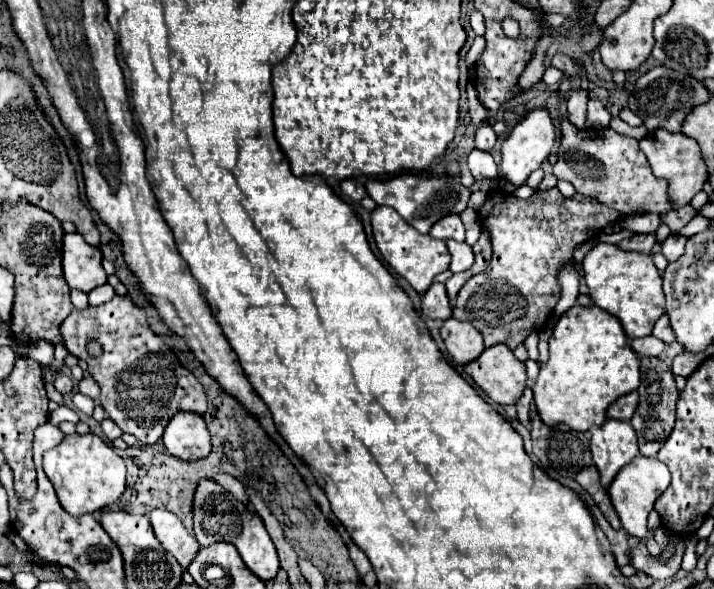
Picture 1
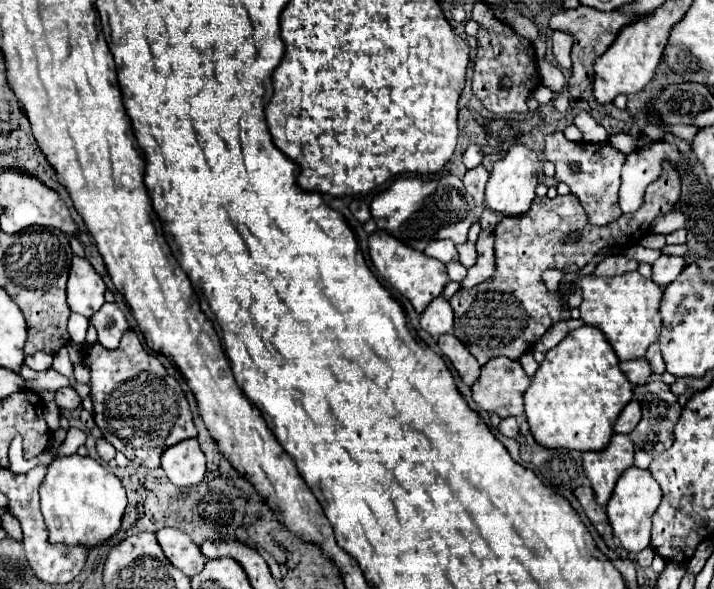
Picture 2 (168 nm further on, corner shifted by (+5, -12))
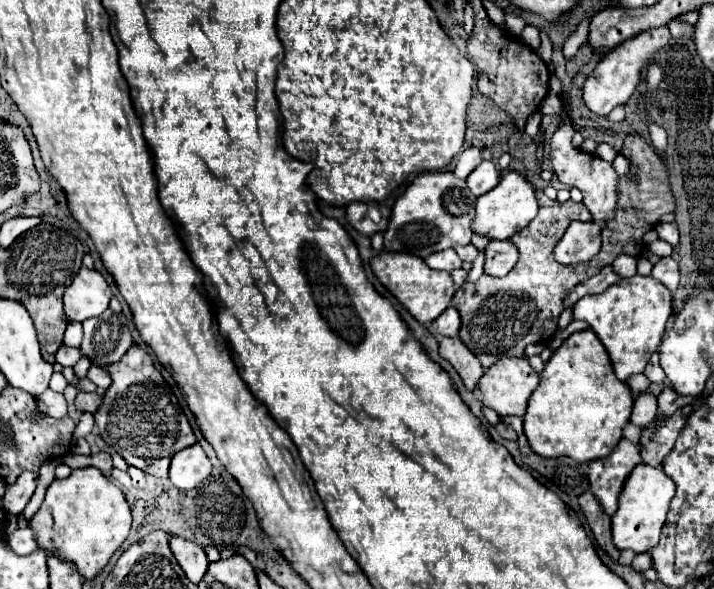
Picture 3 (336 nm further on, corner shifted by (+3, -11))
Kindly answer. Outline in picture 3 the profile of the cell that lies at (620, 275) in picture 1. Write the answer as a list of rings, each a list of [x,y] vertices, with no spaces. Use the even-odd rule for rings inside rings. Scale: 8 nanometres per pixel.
[[[632,275],[608,287],[600,295],[586,295],[574,305],[574,319],[582,319],[600,337],[620,381],[642,373],[650,355],[660,347],[666,323],[672,315],[670,291],[652,277]]]

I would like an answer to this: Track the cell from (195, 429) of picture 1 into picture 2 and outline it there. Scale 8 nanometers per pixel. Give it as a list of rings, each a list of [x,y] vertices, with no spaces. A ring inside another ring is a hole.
[[[190,438],[170,446],[162,454],[162,468],[176,486],[194,486],[204,480],[206,456],[202,454],[198,440]]]

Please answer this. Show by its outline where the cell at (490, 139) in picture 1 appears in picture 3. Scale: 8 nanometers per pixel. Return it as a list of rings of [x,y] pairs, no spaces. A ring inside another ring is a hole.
[[[476,147],[466,149],[458,159],[454,175],[460,177],[460,179],[466,179],[470,175],[470,171],[474,171],[480,165],[480,161],[482,161],[482,151],[480,149],[476,149]]]

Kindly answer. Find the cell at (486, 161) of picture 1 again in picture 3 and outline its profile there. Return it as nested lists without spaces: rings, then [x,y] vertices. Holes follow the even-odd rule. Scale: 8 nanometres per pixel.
[[[482,161],[480,167],[476,167],[468,177],[466,177],[466,185],[474,195],[484,195],[488,193],[492,187],[496,187],[500,179],[500,173],[496,171],[492,161]]]

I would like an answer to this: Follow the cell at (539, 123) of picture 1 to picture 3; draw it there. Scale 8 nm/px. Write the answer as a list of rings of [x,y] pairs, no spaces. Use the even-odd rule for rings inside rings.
[[[506,171],[500,175],[498,185],[488,191],[488,195],[478,197],[476,201],[476,219],[472,223],[472,229],[476,233],[484,233],[490,239],[508,239],[516,231],[524,229],[538,213],[536,203],[536,187],[532,181],[520,173],[520,171]]]

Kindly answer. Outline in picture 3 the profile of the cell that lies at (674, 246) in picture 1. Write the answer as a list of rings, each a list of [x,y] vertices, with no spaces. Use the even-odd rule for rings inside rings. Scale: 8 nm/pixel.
[[[662,257],[652,269],[652,277],[658,279],[660,283],[664,283],[670,291],[674,291],[678,287],[678,279],[680,279],[678,263],[672,257]]]

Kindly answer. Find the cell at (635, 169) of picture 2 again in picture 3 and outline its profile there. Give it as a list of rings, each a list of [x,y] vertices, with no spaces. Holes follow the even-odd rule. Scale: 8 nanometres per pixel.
[[[618,153],[618,157],[614,159],[614,167],[616,167],[616,173],[618,173],[620,177],[626,177],[628,171],[632,169],[632,161],[630,161],[628,157],[624,157],[622,153]]]

